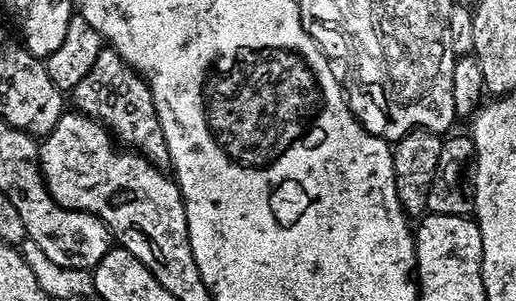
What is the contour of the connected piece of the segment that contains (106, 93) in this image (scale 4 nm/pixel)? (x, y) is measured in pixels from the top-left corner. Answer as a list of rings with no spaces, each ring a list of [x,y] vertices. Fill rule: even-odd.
[[[103,47],[92,65],[92,71],[88,71],[88,75],[84,75],[84,79],[72,90],[72,97],[73,108],[77,112],[106,126],[123,146],[141,153],[153,165],[169,166],[168,143],[164,143],[164,131],[156,115],[150,84],[116,50]]]

